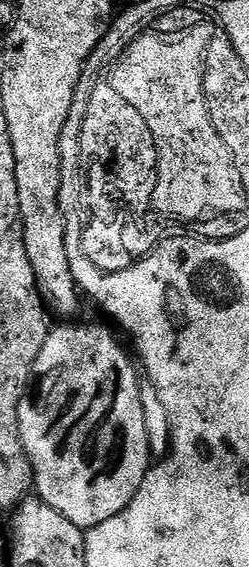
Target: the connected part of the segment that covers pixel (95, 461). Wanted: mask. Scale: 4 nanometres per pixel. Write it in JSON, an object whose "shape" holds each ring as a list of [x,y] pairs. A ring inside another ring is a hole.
{"shape":[[[83,321],[63,322],[61,325],[58,325],[62,327],[55,326],[53,330],[51,330],[50,335],[44,341],[44,349],[40,349],[40,357],[36,357],[36,365],[34,366],[34,379],[36,382],[33,384],[32,393],[27,394],[26,398],[22,400],[22,404],[20,405],[20,437],[24,441],[26,455],[32,461],[32,465],[34,466],[34,485],[36,488],[37,498],[44,500],[44,502],[48,505],[52,505],[52,509],[56,509],[56,513],[60,513],[64,517],[68,517],[68,521],[72,521],[72,525],[76,525],[77,527],[83,529],[89,529],[91,527],[95,527],[96,525],[100,525],[104,521],[108,521],[108,517],[116,517],[116,513],[123,511],[123,509],[127,507],[132,500],[134,500],[136,493],[140,489],[140,485],[144,485],[144,477],[150,472],[152,466],[152,456],[150,454],[150,446],[148,445],[148,428],[144,426],[144,408],[140,401],[140,371],[136,366],[135,360],[132,358],[131,352],[129,350],[126,352],[125,349],[122,348],[121,341],[118,340],[108,328],[101,327],[98,323],[82,322]]]}

